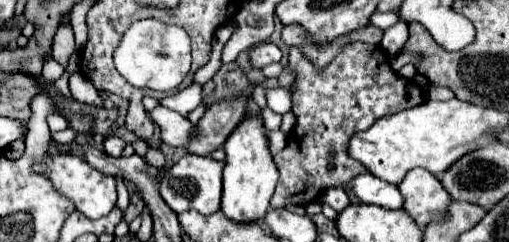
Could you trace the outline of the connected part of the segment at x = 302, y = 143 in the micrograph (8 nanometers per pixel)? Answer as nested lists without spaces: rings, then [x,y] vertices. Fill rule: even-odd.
[[[364,42],[346,44],[322,70],[316,68],[298,46],[292,46],[288,52],[288,68],[294,72],[296,82],[292,88],[292,112],[298,120],[288,136],[286,148],[276,154],[280,180],[270,206],[306,206],[314,202],[314,192],[320,194],[320,190],[328,188],[346,190],[350,202],[358,204],[360,200],[350,192],[350,180],[368,170],[348,156],[350,138],[370,128],[382,116],[420,106],[426,100],[422,88],[414,80],[398,76],[390,68],[388,57],[380,46]],[[328,164],[334,164],[334,170],[328,170]]]

